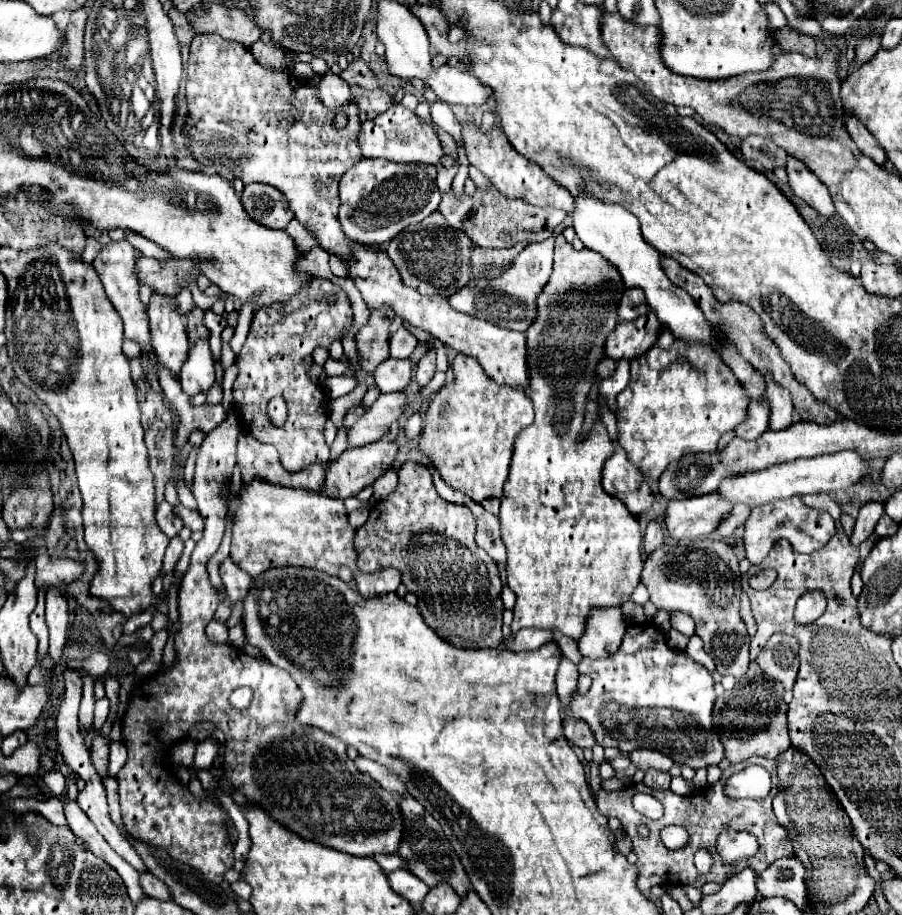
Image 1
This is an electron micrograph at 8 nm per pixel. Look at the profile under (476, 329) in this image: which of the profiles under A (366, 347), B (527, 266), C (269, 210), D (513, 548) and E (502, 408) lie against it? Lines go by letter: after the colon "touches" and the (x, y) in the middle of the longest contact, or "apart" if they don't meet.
A: touches (388, 307)
B: touches (483, 319)
C: touches (276, 189)
D: touches (527, 360)
E: touches (487, 375)

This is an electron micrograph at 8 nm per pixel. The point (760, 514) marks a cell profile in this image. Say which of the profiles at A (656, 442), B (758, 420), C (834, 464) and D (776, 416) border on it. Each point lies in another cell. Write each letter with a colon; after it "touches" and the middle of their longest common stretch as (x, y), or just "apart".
A: apart
B: apart
C: touches (776, 500)
D: apart

